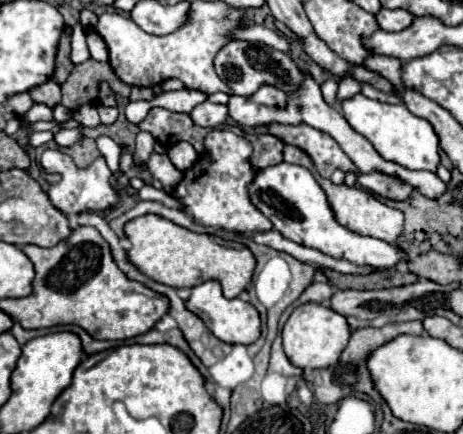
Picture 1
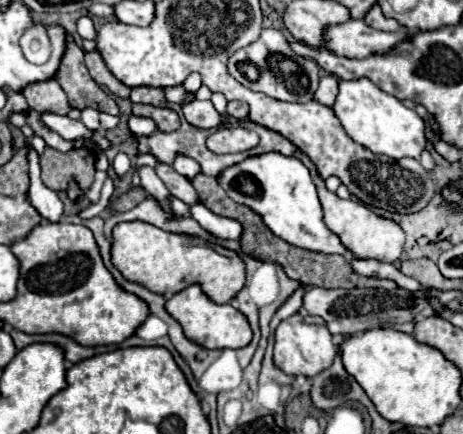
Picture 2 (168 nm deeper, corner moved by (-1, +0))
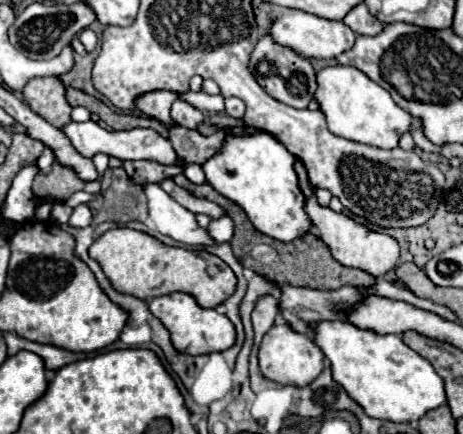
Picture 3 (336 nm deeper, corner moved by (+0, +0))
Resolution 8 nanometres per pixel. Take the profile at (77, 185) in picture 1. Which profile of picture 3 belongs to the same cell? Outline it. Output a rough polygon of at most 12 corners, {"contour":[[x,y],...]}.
{"contour":[[87,204],[77,206],[69,224],[75,228],[91,224]]}

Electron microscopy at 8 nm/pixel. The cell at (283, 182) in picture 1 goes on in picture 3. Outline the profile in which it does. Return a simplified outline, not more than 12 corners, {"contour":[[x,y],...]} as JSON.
{"contour":[[275,136],[227,138],[203,164],[259,232],[313,228],[295,156]]}

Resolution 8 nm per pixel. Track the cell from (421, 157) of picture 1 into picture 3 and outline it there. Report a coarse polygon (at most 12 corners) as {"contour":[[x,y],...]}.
{"contour":[[353,66],[317,72],[335,136],[391,150],[413,116]]}

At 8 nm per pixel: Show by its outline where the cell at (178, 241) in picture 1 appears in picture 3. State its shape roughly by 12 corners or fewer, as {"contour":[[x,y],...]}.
{"contour":[[133,228],[89,254],[115,290],[147,302],[171,292],[215,308],[235,292],[229,266]]}

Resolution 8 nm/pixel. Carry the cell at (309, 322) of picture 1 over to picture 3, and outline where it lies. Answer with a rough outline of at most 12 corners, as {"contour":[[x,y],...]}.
{"contour":[[287,324],[261,342],[259,368],[279,384],[307,386],[325,366],[317,344]]}

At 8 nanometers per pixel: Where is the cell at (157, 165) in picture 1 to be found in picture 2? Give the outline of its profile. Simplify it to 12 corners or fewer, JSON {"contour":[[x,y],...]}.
{"contour":[[158,164],[156,174],[174,198],[190,206],[200,202],[194,186],[172,166]]}

